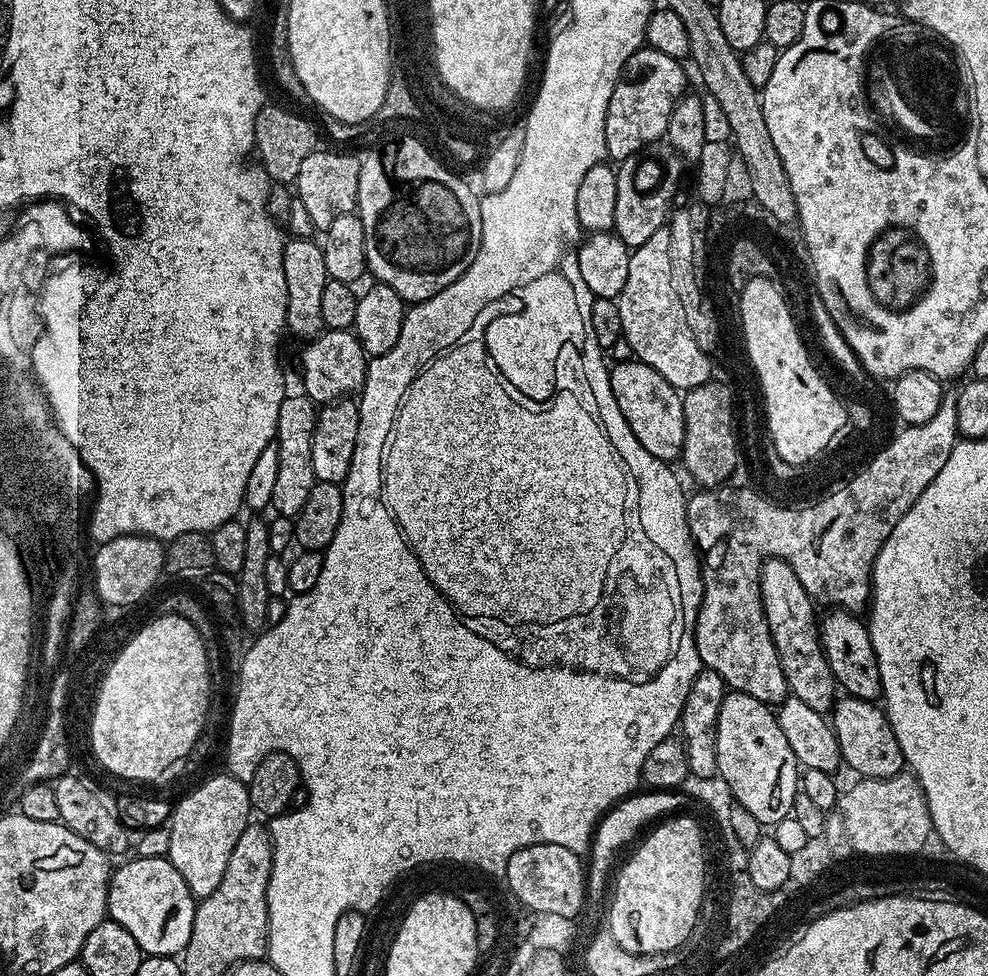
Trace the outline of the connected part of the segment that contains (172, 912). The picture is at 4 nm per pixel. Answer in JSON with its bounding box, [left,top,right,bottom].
[107,856,197,957]

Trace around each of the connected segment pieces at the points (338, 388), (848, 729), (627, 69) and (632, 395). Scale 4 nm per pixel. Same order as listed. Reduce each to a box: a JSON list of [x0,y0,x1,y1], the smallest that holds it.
[[300,328,369,406],[830,695,905,780],[606,47,685,162],[608,358,684,461]]

